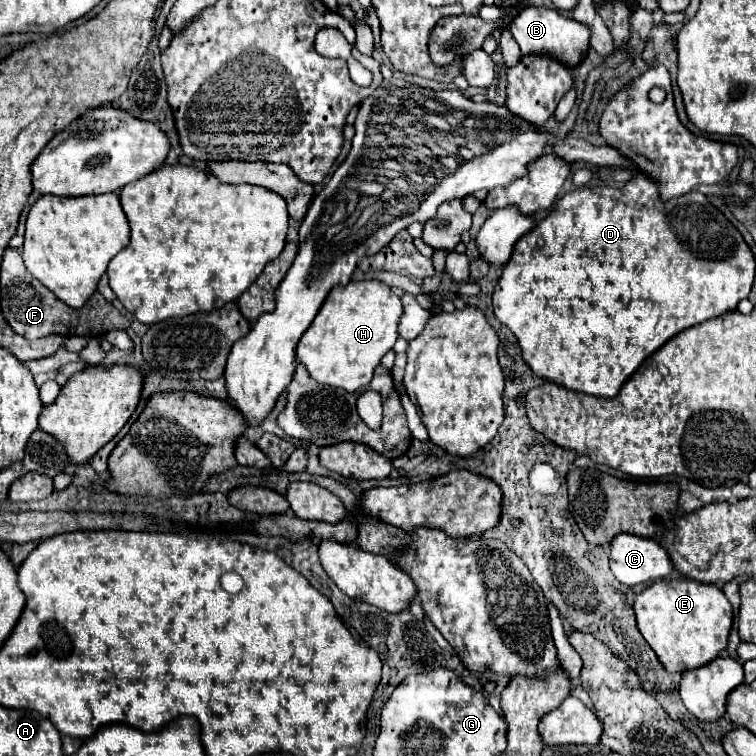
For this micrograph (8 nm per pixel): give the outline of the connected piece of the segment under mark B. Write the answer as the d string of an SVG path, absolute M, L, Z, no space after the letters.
M525 7L509 25L509 31L513 35L513 39L517 41L517 45L521 47L523 55L531 55L531 53L549 53L553 57L557 57L561 63L575 67L583 61L583 57L587 55L589 49L589 37L591 31L587 25L561 15L553 9L547 7Z

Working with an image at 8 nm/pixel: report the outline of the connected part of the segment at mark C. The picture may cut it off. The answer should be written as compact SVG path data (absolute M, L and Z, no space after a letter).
M621 533L611 541L609 553L615 577L627 587L665 579L673 571L669 553L653 539Z

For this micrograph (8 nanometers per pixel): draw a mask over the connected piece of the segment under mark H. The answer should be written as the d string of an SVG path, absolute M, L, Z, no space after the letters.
M351 281L345 287L333 287L317 317L303 333L297 345L297 359L309 369L317 383L341 387L349 393L367 387L381 357L395 345L399 333L401 299L395 291L377 281Z

